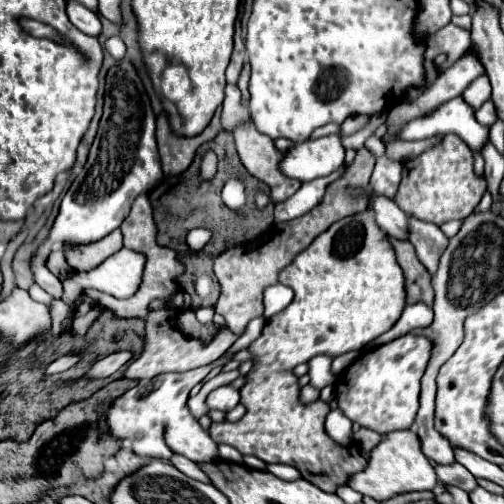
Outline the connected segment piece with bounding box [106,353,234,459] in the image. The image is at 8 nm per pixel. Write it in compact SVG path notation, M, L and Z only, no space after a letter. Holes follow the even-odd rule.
M224 353L220 359L216 359L210 365L204 365L204 367L198 367L198 369L190 369L186 373L162 373L162 375L152 377L146 383L138 383L134 389L130 389L122 397L118 397L112 403L110 411L106 413L106 423L108 423L110 433L122 441L122 447L130 447L140 457L170 459L172 451L170 451L170 447L164 441L166 423L172 417L174 419L186 419L188 417L186 401L188 401L188 393L192 391L192 387L196 383L200 383L212 369L224 367L232 357L234 357L234 353ZM118 423L120 423L120 427L118 427Z

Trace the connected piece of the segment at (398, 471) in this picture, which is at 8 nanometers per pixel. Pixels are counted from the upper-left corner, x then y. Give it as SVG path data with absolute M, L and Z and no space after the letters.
M392 431L382 437L382 441L370 451L370 461L364 471L350 479L350 487L364 497L372 497L374 501L386 501L400 493L412 491L432 491L438 483L436 471L420 449L420 439L414 431Z

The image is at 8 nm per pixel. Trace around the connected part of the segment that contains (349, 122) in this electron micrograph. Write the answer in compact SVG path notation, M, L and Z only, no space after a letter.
M354 115L354 117L348 117L342 125L342 133L354 133L358 129L362 129L366 125L366 121L362 121L362 115Z

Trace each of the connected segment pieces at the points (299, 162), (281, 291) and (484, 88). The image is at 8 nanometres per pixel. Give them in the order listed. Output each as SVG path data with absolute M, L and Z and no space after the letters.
M328 135L292 145L280 161L280 171L290 179L312 181L316 177L330 175L342 165L344 165L342 141L338 135Z
M276 283L276 285L268 287L264 291L264 317L270 319L272 315L280 313L284 307L290 305L292 297L294 297L292 289L286 287L286 285L282 285L282 283Z
M478 77L472 81L462 93L462 99L474 109L478 109L484 101L488 101L490 99L490 81L488 81L488 77Z

